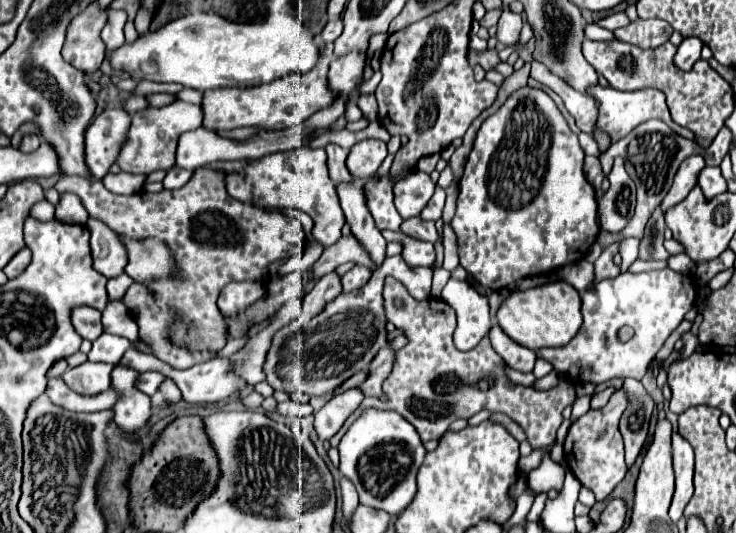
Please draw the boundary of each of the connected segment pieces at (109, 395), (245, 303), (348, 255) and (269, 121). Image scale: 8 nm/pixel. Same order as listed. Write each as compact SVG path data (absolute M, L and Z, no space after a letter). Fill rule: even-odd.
M49 378L45 394L55 406L61 406L71 412L101 412L113 408L119 400L119 392L115 388L109 388L107 392L95 396L77 394L63 382L63 378Z
M257 281L233 282L227 284L217 300L217 306L223 314L235 312L245 312L253 302L257 302L266 292L267 281L262 283Z
M347 234L347 236L341 236L331 248L323 250L323 256L313 266L313 276L321 278L321 276L333 272L343 262L353 262L353 264L365 266L369 270L377 270L379 268L371 260L367 250L361 246L361 242L353 234Z
M325 46L319 64L307 74L287 74L271 84L255 88L217 88L203 92L203 128L231 130L239 126L261 126L267 130L283 130L291 126L291 118L309 118L313 112L327 108L333 96L327 88L327 68L333 60L333 48Z

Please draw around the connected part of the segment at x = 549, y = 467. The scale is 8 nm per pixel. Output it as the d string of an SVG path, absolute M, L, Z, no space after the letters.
M543 452L541 466L537 466L527 474L527 484L537 492L549 492L551 488L559 490L563 478L565 478L565 470L559 464L555 464L547 452Z

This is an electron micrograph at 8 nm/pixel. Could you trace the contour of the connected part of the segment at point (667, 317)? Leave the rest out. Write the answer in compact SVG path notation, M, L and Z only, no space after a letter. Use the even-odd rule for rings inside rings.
M671 268L651 270L641 274L623 272L617 278L601 280L583 296L583 328L575 340L563 348L541 348L537 356L553 364L553 368L567 376L571 382L595 382L603 384L611 378L631 376L641 380L649 362L661 350L669 334L681 324L683 316L695 306L697 284L689 274L675 272ZM621 326L633 326L635 336L621 344L617 330Z

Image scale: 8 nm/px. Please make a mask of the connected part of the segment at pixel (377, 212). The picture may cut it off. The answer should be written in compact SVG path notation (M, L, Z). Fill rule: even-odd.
M389 176L377 180L367 180L365 190L369 196L369 210L373 212L373 219L377 228L382 231L385 229L399 231L403 218L399 216L395 204L393 204L393 184Z

